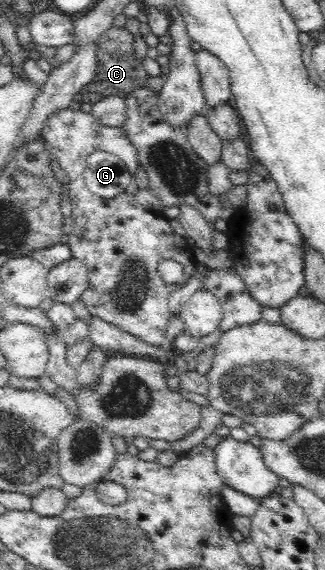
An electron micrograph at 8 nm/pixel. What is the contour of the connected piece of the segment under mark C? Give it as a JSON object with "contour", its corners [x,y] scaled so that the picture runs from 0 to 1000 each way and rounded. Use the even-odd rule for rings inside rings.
{"contour":[[[335,49],[298,72],[295,130],[289,137],[243,161],[252,179],[286,184],[329,168],[385,170],[418,154],[443,153],[455,128],[437,111],[415,102],[412,63],[385,49]]]}

